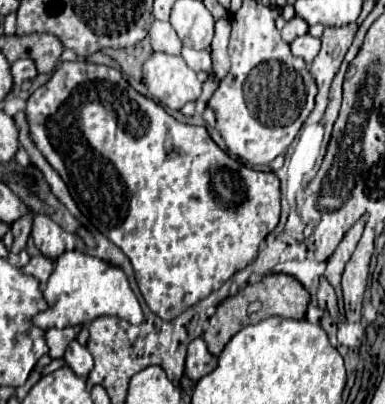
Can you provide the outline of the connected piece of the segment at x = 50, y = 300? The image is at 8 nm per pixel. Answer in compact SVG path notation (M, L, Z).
M67 251L55 261L55 269L45 285L43 299L47 303L47 309L31 319L33 325L43 331L51 327L75 327L103 315L115 315L133 325L139 325L143 321L141 305L129 287L127 275L119 267L113 267L97 257L89 257L79 251Z

